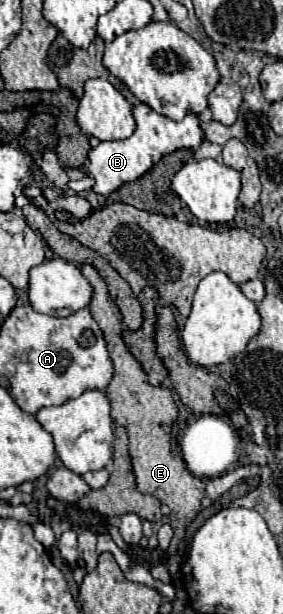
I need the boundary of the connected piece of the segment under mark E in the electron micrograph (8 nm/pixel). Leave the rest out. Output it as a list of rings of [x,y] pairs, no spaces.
[[[82,265],[82,275],[90,281],[94,289],[94,297],[88,305],[92,317],[98,321],[100,329],[104,331],[110,359],[114,363],[114,377],[110,385],[106,387],[106,395],[110,395],[110,405],[112,405],[112,417],[116,423],[124,425],[130,437],[130,457],[132,457],[132,467],[138,483],[138,491],[148,493],[156,497],[160,503],[168,505],[172,509],[170,513],[170,525],[174,529],[174,539],[168,549],[167,567],[173,580],[180,579],[183,559],[176,553],[178,541],[186,533],[186,525],[198,515],[202,509],[202,499],[205,497],[205,487],[200,478],[193,475],[186,469],[186,463],[182,457],[172,455],[172,425],[178,419],[176,413],[176,403],[172,399],[170,389],[164,391],[162,387],[154,387],[148,383],[148,377],[140,363],[132,357],[128,347],[122,341],[122,315],[116,303],[110,299],[108,289],[104,279],[98,275],[98,271],[92,265]]]

